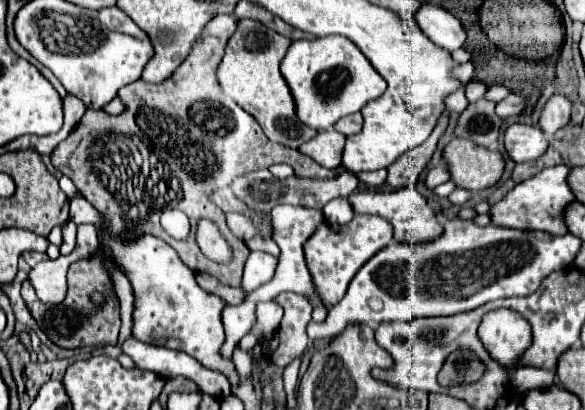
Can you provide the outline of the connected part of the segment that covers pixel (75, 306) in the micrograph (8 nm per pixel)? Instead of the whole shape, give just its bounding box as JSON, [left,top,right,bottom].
[21,258,121,348]

